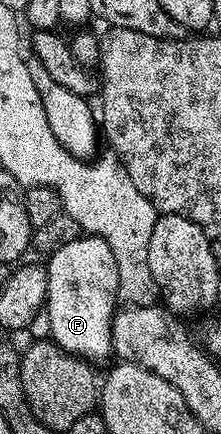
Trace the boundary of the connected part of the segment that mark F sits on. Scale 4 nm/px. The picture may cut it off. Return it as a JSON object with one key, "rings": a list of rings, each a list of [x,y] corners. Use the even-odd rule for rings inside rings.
{"rings":[[[81,236],[70,240],[70,244],[62,244],[62,248],[58,248],[46,262],[48,271],[48,301],[46,303],[46,318],[48,314],[48,330],[51,341],[57,342],[61,348],[71,354],[77,354],[79,358],[85,360],[97,360],[96,358],[113,357],[112,352],[112,318],[118,309],[118,264],[114,264],[114,252],[110,248],[110,244],[106,244],[106,240],[94,238],[91,236]]]}

